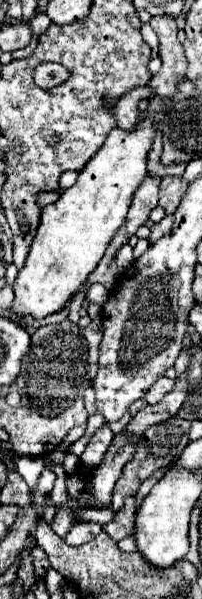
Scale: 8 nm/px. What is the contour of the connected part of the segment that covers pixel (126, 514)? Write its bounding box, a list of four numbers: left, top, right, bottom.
[105,497,135,541]

